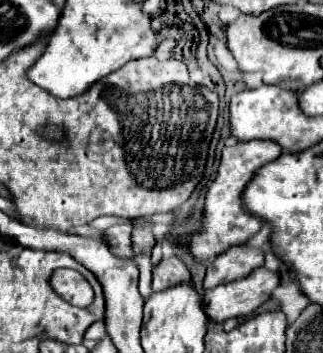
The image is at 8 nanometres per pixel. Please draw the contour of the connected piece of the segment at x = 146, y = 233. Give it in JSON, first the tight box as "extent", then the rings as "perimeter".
{"extent":[133,225,155,253],"perimeter":[[[151,225],[133,229],[133,239],[135,239],[135,253],[139,253],[139,251],[151,251],[153,245],[155,245],[155,235],[151,231]]]}

